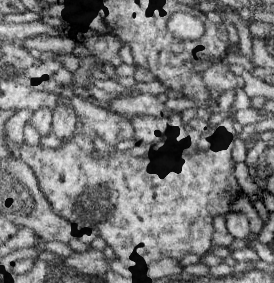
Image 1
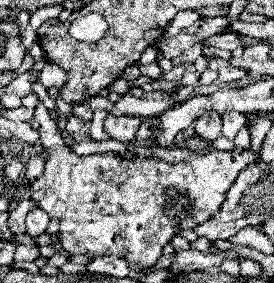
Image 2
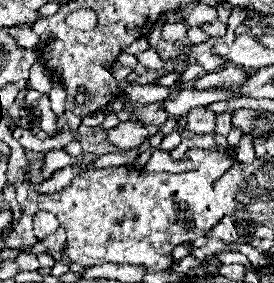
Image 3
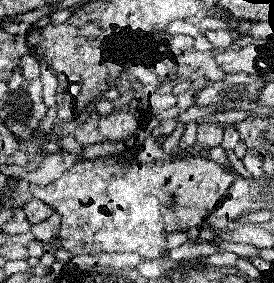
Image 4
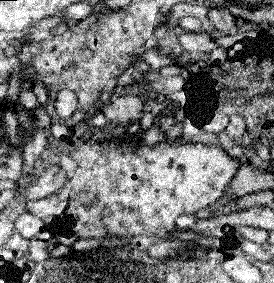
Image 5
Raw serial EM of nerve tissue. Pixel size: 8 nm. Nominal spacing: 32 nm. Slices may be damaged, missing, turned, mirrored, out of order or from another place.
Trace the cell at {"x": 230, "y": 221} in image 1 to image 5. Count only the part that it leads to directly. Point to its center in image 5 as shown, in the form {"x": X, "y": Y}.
{"x": 28, "y": 225}

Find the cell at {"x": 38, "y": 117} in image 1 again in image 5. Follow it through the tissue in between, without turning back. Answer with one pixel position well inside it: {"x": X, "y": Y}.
{"x": 236, "y": 129}

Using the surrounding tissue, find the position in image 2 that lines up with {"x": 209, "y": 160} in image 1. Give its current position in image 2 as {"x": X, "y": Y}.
{"x": 64, "y": 160}

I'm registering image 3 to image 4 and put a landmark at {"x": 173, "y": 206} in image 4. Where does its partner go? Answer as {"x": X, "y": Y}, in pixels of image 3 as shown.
{"x": 181, "y": 216}

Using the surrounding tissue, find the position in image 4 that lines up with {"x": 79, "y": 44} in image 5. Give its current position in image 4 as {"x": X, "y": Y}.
{"x": 85, "y": 28}

